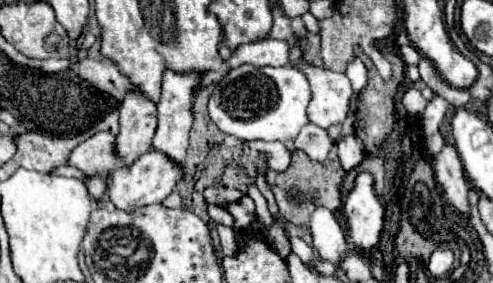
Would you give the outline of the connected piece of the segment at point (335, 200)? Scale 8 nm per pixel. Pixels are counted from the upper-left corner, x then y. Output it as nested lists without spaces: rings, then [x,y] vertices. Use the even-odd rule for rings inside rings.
[[[335,145],[327,155],[327,163],[315,163],[307,159],[303,151],[291,151],[291,167],[287,171],[267,171],[269,185],[277,185],[281,189],[297,185],[299,189],[315,189],[319,193],[319,205],[331,211],[341,209],[341,193],[339,185],[345,177],[345,171],[337,159]]]

